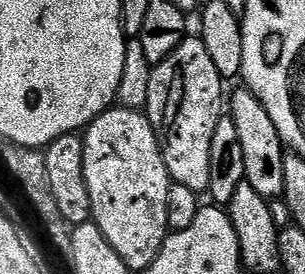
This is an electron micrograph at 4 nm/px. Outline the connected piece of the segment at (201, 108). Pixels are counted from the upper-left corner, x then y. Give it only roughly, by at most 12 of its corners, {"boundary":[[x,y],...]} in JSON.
{"boundary":[[202,38],[169,56],[187,63],[167,167],[191,191],[211,185],[211,146],[225,118],[225,78]]}

